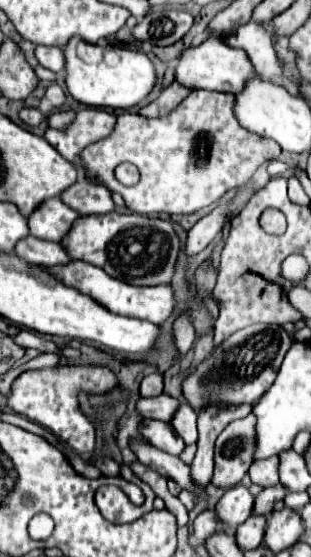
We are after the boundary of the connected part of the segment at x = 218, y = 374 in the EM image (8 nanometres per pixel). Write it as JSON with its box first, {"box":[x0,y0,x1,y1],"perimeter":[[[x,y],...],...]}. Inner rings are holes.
{"box":[183,324,293,410],"perimeter":[[[253,324],[223,342],[221,350],[213,350],[199,368],[183,382],[183,394],[195,410],[207,404],[253,404],[275,382],[277,370],[293,344],[293,336],[279,324]]]}

